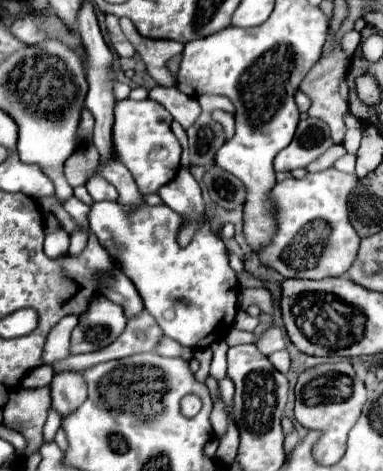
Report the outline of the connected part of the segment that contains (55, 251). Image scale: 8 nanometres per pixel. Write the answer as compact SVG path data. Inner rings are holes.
M59 228L53 234L47 234L47 238L45 238L45 254L49 258L59 258L59 256L67 254L67 250L69 250L69 236L67 236L67 232L63 228Z

